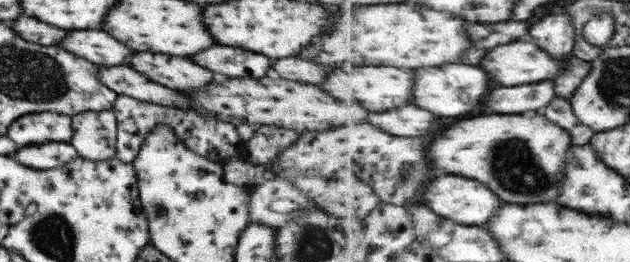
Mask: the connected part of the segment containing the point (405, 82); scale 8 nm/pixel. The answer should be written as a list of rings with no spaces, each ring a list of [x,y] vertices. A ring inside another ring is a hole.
[[[394,65],[360,66],[356,70],[348,68],[344,70],[344,74],[342,72],[330,74],[322,84],[322,88],[340,100],[348,100],[348,92],[354,92],[354,100],[356,100],[356,92],[358,92],[358,98],[366,104],[366,108],[380,112],[380,110],[408,106],[416,90],[416,76],[412,74],[412,70],[396,68]]]

